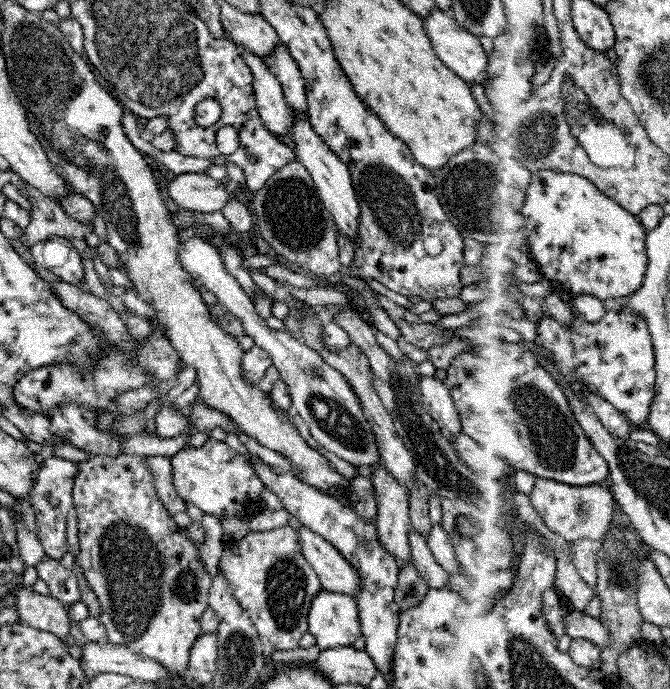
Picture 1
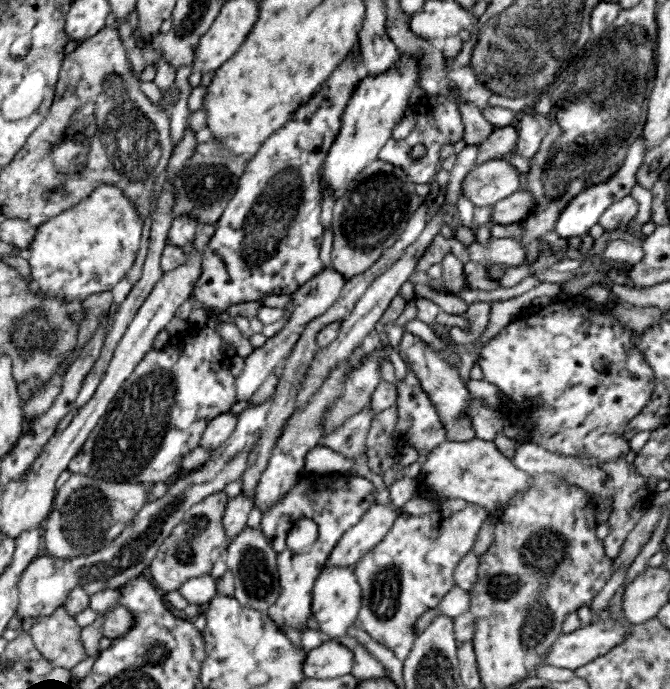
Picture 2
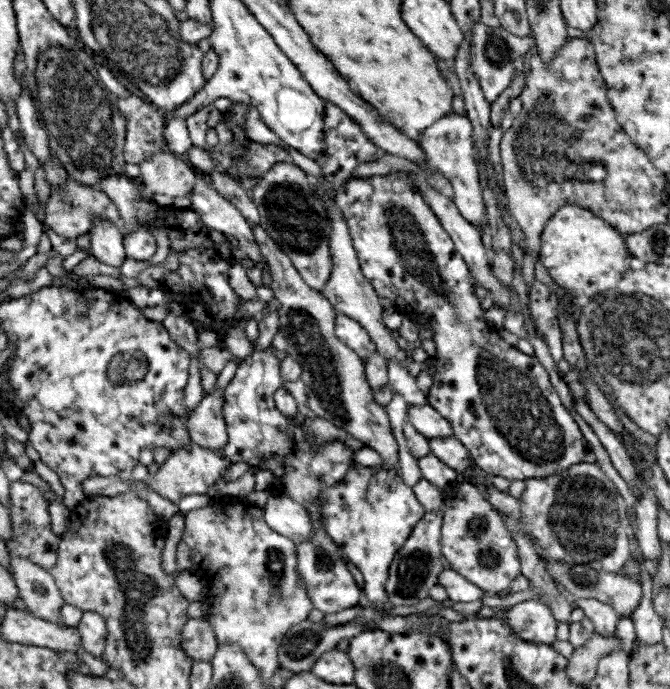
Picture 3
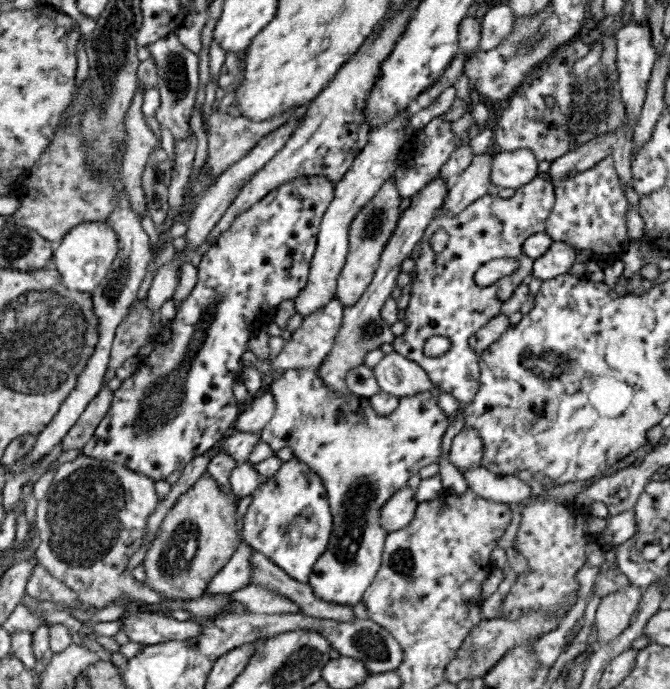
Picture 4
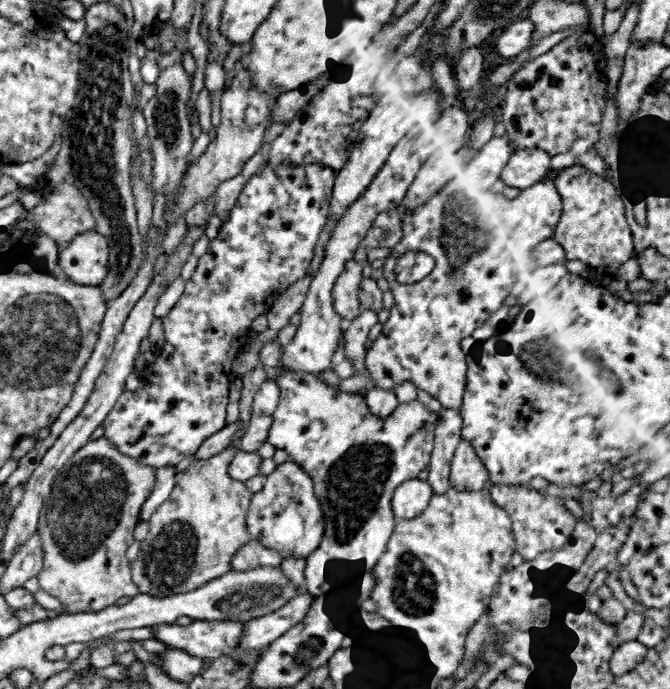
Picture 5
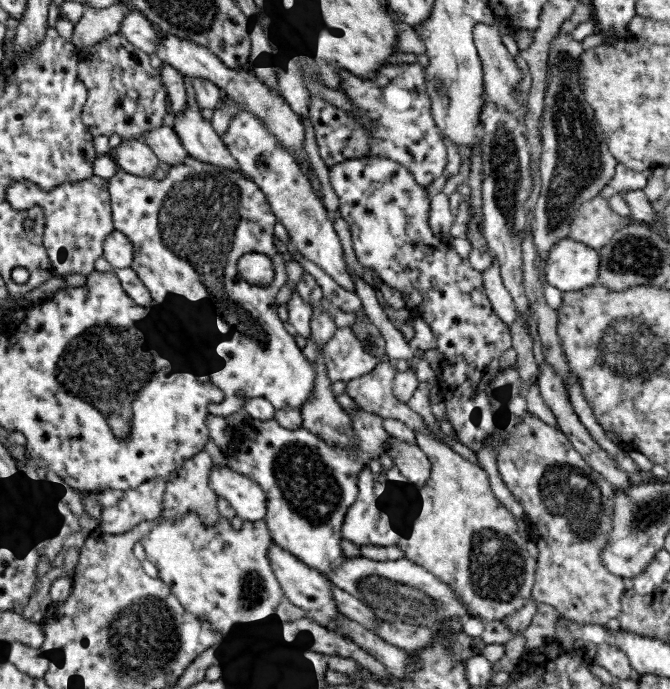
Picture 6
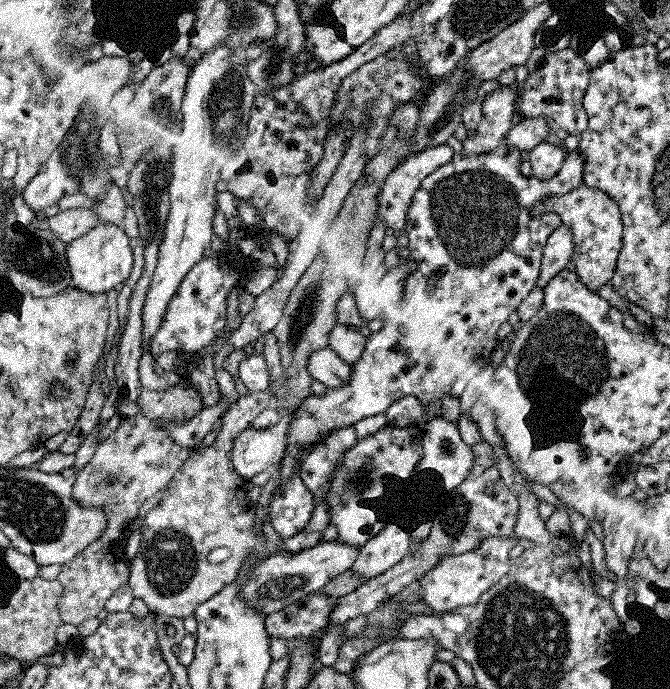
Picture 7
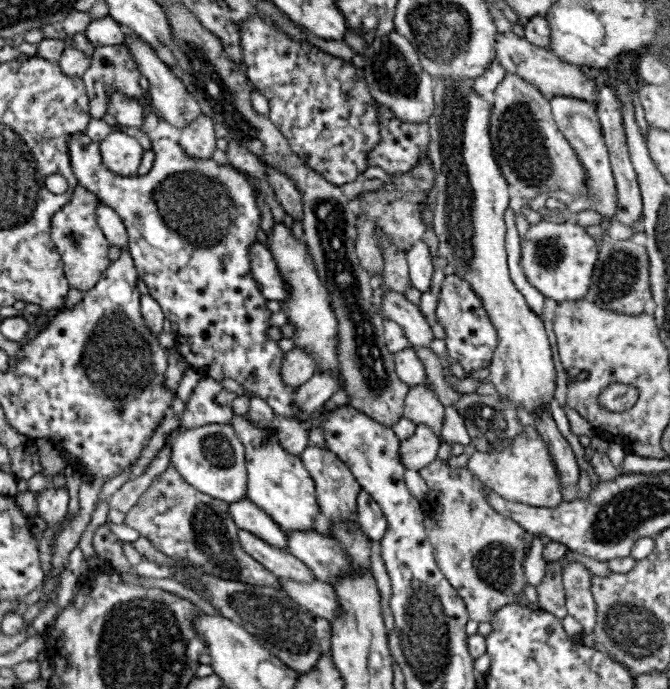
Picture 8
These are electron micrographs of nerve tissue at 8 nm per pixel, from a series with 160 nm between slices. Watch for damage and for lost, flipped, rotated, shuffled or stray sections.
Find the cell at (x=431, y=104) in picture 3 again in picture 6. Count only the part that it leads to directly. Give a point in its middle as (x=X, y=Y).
(x=342, y=20)

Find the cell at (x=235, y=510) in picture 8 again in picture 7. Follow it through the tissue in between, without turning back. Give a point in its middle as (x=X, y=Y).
(x=392, y=544)

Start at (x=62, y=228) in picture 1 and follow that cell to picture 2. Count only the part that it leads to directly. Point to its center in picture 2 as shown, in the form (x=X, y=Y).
(x=658, y=158)

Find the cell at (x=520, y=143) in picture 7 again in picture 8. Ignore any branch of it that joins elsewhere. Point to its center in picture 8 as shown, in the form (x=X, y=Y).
(x=127, y=112)

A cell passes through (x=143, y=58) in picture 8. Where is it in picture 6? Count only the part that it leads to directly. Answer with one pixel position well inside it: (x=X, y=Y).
(x=195, y=133)

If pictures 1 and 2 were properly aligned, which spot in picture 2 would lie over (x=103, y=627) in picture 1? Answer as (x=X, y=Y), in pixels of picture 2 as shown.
(x=565, y=621)

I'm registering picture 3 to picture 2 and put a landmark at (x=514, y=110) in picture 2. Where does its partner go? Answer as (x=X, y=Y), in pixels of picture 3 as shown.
(x=155, y=110)

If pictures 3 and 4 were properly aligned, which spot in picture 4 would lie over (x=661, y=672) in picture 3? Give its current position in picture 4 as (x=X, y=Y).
(x=8, y=672)

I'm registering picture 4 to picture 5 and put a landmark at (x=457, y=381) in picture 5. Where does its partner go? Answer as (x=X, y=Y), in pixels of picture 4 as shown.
(x=460, y=385)

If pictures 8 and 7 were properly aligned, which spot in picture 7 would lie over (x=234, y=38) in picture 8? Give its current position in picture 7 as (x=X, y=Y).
(x=440, y=42)

